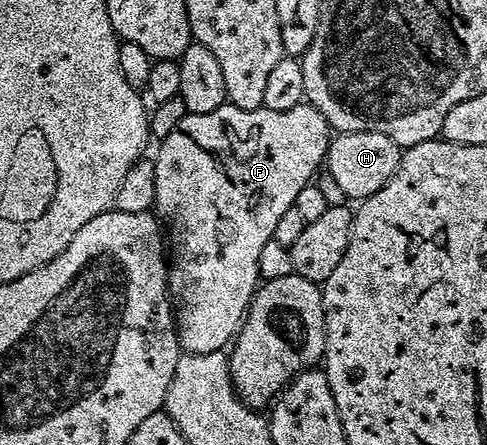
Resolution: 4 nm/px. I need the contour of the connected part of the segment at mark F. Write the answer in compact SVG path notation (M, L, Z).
M228 102L209 114L188 112L187 116L181 118L179 125L164 140L158 141L159 153L154 153L153 156L157 170L157 198L154 211L165 225L165 232L169 237L167 288L171 292L171 302L175 314L175 332L179 335L179 347L186 355L221 352L234 341L239 325L243 323L247 308L251 304L252 298L255 297L257 285L260 283L257 258L261 255L261 249L265 246L265 242L273 239L281 214L285 214L285 210L295 207L297 194L301 194L301 190L305 190L305 186L316 179L315 171L318 168L320 171L324 167L327 147L331 145L332 139L332 128L327 125L325 118L312 104L304 102L284 112L264 107L250 112L249 110L241 110Z

